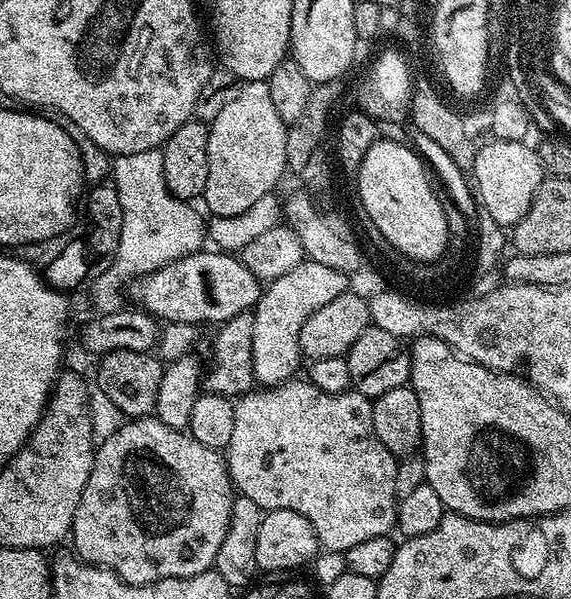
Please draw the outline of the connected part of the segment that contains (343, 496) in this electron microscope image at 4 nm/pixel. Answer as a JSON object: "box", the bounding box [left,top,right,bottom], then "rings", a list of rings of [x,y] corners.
{"box":[227,378,399,554],"rings":[[[308,378],[284,380],[282,384],[261,386],[256,390],[246,392],[233,405],[235,430],[231,434],[231,442],[227,449],[229,477],[233,479],[234,489],[240,495],[251,498],[251,502],[255,502],[255,506],[259,506],[265,512],[291,510],[303,514],[303,518],[307,518],[307,522],[311,522],[315,530],[318,545],[327,552],[344,554],[347,550],[351,550],[351,546],[359,546],[359,542],[367,542],[367,538],[389,536],[397,523],[396,503],[398,500],[395,492],[395,478],[399,460],[376,437],[375,422],[372,421],[373,403],[370,397],[352,390],[339,394],[327,394],[327,390],[319,390],[319,386],[312,384]]]}

